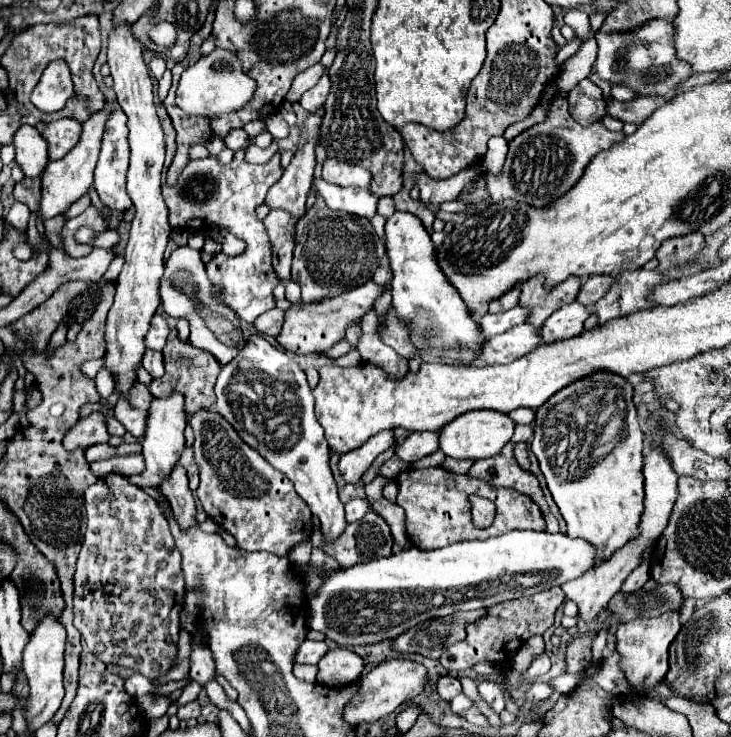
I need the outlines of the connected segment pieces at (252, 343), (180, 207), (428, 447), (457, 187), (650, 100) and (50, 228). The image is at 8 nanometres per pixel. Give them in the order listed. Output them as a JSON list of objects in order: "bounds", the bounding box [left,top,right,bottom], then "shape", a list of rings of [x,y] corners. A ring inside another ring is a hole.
[{"bounds":[214,335,346,541],"shape":[[[252,335],[242,353],[222,367],[214,385],[216,411],[238,431],[244,443],[256,449],[274,469],[282,471],[322,523],[324,541],[334,541],[346,527],[344,505],[338,499],[336,481],[328,465],[324,429],[314,417],[314,397],[306,373],[262,335]]]},{"bounds":[162,151,296,323],"shape":[[[238,151],[234,161],[228,165],[220,165],[220,161],[212,155],[206,159],[188,161],[184,171],[178,175],[176,185],[162,187],[162,195],[170,211],[172,229],[176,227],[188,229],[190,225],[204,227],[208,221],[210,227],[226,229],[248,243],[244,255],[212,257],[212,263],[216,263],[216,269],[210,269],[210,263],[206,263],[208,277],[214,283],[224,287],[222,299],[236,311],[240,319],[248,323],[254,323],[254,319],[264,311],[274,309],[272,289],[278,277],[290,279],[290,265],[292,265],[295,248],[296,219],[284,210],[271,209],[268,217],[264,219],[266,227],[260,221],[256,221],[256,207],[264,203],[266,191],[280,179],[280,173],[282,173],[280,153],[276,153],[266,165],[252,165],[244,161],[244,151]],[[266,229],[270,239],[266,239]],[[272,261],[274,261],[274,269],[272,269]]]},{"bounds":[394,431,436,463],"shape":[[[414,431],[402,443],[396,445],[394,453],[406,463],[414,463],[436,451],[436,433],[434,431]]]},{"bounds":[416,167,478,207],"shape":[[[478,167],[464,169],[464,173],[458,173],[456,177],[448,177],[444,181],[432,181],[426,173],[420,173],[416,177],[416,185],[420,187],[420,199],[426,203],[432,203],[436,207],[440,207],[446,201],[454,201],[460,195],[462,187],[474,175],[478,175]]]},{"bounds":[608,95,670,125],"shape":[[[648,95],[648,97],[638,97],[632,101],[608,101],[608,115],[624,121],[624,123],[634,123],[642,125],[646,117],[650,117],[658,107],[668,103],[670,97],[662,95]]]},{"bounds":[46,215,64,249],"shape":[[[60,215],[60,217],[52,217],[52,219],[48,219],[48,223],[46,223],[46,237],[48,237],[48,241],[50,241],[54,247],[58,247],[58,249],[60,249],[60,239],[58,239],[58,235],[60,235],[62,225],[64,225],[64,217],[62,217],[62,215]]]}]

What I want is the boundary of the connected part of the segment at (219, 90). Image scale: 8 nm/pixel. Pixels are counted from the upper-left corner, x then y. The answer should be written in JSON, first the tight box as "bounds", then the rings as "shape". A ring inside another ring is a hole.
{"bounds":[176,49,256,115],"shape":[[[214,49],[208,57],[202,57],[182,73],[176,91],[176,103],[188,115],[224,115],[244,107],[250,101],[254,89],[256,83],[240,69],[238,57],[230,51]]]}

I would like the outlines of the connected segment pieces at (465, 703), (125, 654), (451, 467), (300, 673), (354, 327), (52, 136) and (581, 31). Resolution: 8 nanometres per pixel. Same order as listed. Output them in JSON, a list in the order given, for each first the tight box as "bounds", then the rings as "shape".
[{"bounds":[450,693,472,714],"shape":[[[460,693],[450,701],[450,708],[455,714],[460,714],[465,708],[472,706],[472,701],[468,699],[463,693]]]},{"bounds":[74,475,184,679],"shape":[[[106,475],[102,479],[98,479],[96,485],[90,485],[84,493],[86,499],[86,511],[88,511],[88,531],[84,535],[84,543],[82,543],[82,551],[78,557],[78,565],[76,565],[76,573],[74,573],[74,627],[82,633],[88,649],[106,665],[118,665],[124,669],[132,669],[142,673],[148,679],[156,679],[158,675],[164,675],[170,667],[172,661],[176,657],[176,643],[178,643],[178,635],[180,635],[180,611],[184,605],[184,575],[182,575],[182,567],[180,567],[180,551],[174,545],[172,533],[168,529],[168,521],[164,517],[164,513],[160,513],[160,507],[156,505],[156,501],[146,495],[140,487],[130,485],[126,481],[126,477],[122,475]]]},{"bounds":[442,457,473,474],"shape":[[[446,457],[442,467],[454,474],[467,474],[473,463],[472,459],[456,460]]]},{"bounds":[294,663,318,683],"shape":[[[298,663],[294,665],[294,675],[298,679],[302,679],[302,681],[314,683],[316,681],[316,673],[318,673],[318,669],[314,665],[298,665]]]},{"bounds":[344,321,362,349],"shape":[[[356,321],[356,323],[352,323],[352,325],[346,329],[344,339],[352,345],[352,349],[356,349],[356,345],[358,345],[360,337],[362,337],[362,329],[360,329],[360,321]]]},{"bounds":[42,119,82,159],"shape":[[[58,119],[46,125],[42,137],[48,141],[48,159],[62,159],[76,143],[82,133],[82,125],[72,119]]]},{"bounds":[564,9,590,37],"shape":[[[570,9],[564,15],[564,22],[576,31],[576,35],[580,35],[580,37],[588,35],[588,29],[590,29],[590,25],[588,25],[588,13],[584,13],[580,9]]]}]

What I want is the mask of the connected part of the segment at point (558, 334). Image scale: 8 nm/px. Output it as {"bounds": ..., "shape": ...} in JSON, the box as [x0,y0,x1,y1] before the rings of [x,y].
{"bounds":[542,305,590,343],"shape":[[[564,305],[558,311],[554,311],[542,325],[542,341],[554,343],[562,339],[576,337],[584,331],[584,321],[590,315],[590,311],[584,305]]]}

